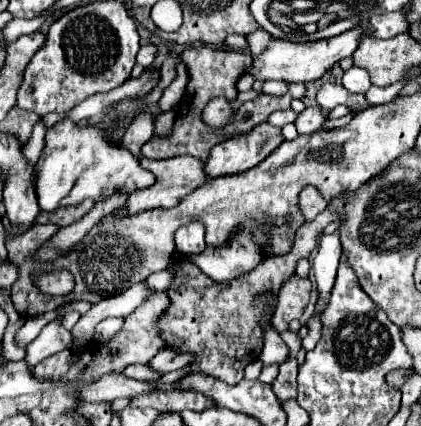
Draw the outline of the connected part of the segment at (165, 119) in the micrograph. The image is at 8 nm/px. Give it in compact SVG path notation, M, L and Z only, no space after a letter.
M165 112L161 114L159 118L153 120L153 126L155 126L155 136L163 136L163 138L169 138L169 132L173 128L173 122L175 122L175 112Z

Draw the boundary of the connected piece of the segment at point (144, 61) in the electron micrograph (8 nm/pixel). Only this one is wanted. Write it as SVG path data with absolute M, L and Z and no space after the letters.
M152 44L141 46L136 55L136 64L141 64L145 68L150 67L157 52L158 48Z

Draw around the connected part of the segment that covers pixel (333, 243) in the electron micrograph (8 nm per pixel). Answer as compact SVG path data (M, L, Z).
M338 223L335 234L321 234L319 252L313 260L313 274L315 274L317 292L319 292L315 312L325 310L325 306L329 304L331 288L335 284L335 274L337 274L337 266L339 266L339 256L341 256L341 244Z

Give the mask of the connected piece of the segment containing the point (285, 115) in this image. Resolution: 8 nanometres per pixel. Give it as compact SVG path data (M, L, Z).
M277 110L277 112L271 112L271 116L267 118L267 122L271 124L271 126L277 126L277 128L281 128L281 126L285 126L285 124L289 124L289 122L293 122L295 120L295 112L293 110Z

